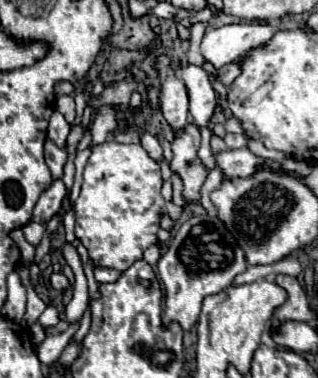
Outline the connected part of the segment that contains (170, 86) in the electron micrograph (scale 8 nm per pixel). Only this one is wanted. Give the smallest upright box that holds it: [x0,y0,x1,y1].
[156,57,188,131]

